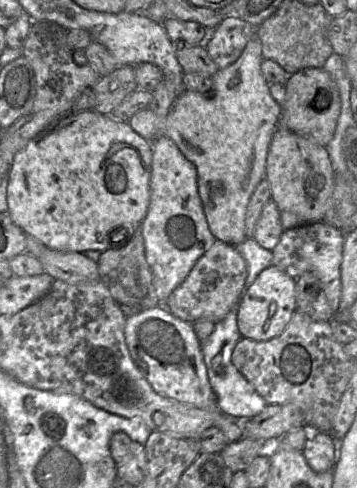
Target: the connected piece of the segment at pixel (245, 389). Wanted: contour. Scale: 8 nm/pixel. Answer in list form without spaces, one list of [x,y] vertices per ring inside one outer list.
[[[234,308],[215,324],[212,334],[201,343],[201,347],[209,382],[220,410],[236,418],[251,418],[259,414],[268,404],[232,363],[233,350],[241,338],[237,324],[237,309]]]

